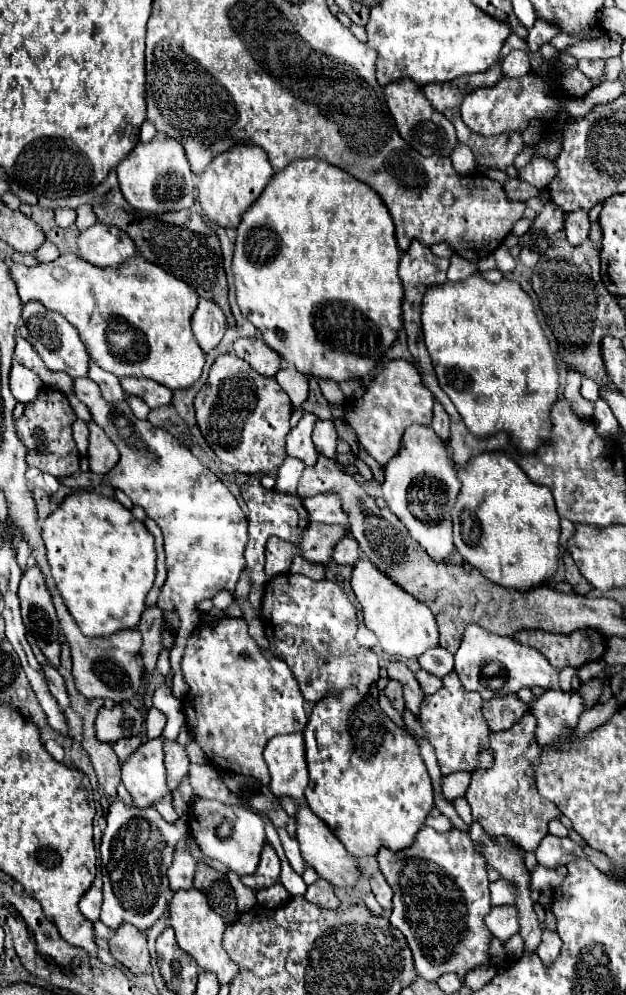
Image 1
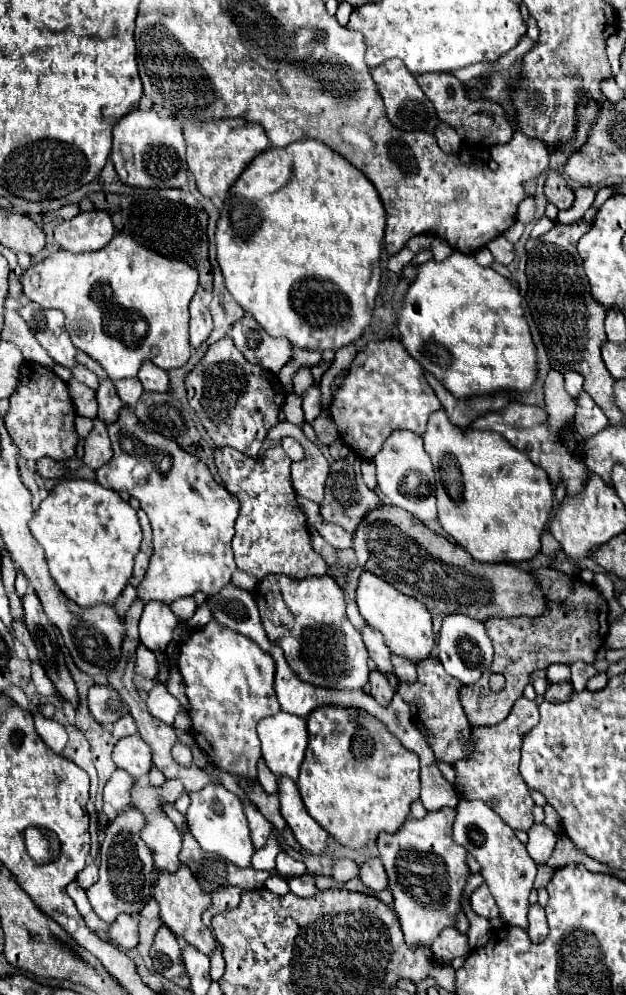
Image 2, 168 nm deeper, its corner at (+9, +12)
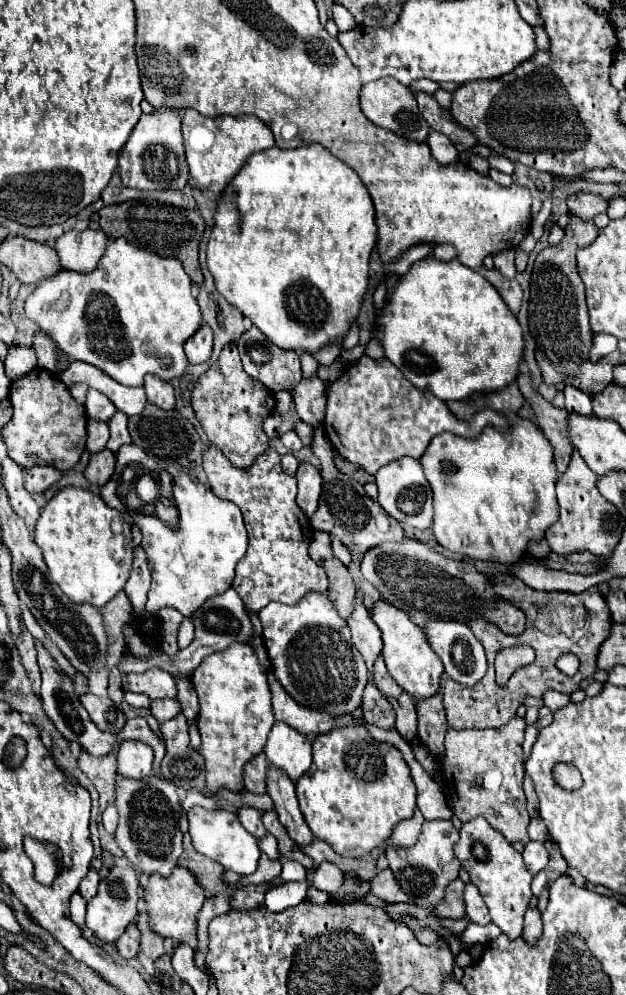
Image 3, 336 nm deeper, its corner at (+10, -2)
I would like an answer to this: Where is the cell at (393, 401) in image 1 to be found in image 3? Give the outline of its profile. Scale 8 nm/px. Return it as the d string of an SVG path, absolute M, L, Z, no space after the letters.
M362 355L356 365L348 367L342 377L328 387L326 397L328 405L324 429L328 439L346 461L366 469L372 475L382 465L404 455L420 457L426 451L430 439L442 431L450 431L466 439L478 437L486 427L494 427L502 433L510 431L508 417L490 409L478 411L470 423L454 419L446 403L430 395L430 391L422 391L406 381L402 371L392 361L376 361L368 355Z

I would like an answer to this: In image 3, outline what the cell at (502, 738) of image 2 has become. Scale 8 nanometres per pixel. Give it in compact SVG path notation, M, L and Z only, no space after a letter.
M514 717L500 729L448 729L446 757L442 761L442 791L454 815L464 823L474 817L484 817L498 829L510 843L520 841L526 845L530 815L526 811L526 797L522 791L524 781L524 741L526 719Z

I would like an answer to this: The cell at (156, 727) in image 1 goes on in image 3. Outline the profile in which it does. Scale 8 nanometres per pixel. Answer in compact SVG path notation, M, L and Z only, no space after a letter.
M152 699L150 711L158 723L166 723L180 711L180 705L176 699Z

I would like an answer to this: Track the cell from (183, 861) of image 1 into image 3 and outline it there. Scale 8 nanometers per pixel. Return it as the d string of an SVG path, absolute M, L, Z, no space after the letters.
M118 777L116 781L116 807L118 807L118 829L116 843L124 851L130 865L146 875L160 873L168 877L182 855L182 833L178 827L180 795L174 783L166 779L148 777L144 781Z

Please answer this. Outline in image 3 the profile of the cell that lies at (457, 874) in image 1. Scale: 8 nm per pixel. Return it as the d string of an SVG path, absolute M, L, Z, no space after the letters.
M434 819L426 821L422 827L422 835L416 845L412 847L386 847L386 859L388 867L394 873L396 881L404 889L404 893L422 907L434 909L444 901L444 893L448 883L458 879L460 861L454 855L454 843L458 841L458 829L452 825L452 821L446 819Z

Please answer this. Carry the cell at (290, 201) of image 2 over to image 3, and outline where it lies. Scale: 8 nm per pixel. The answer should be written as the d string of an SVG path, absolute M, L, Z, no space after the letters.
M322 145L284 151L270 147L254 153L224 189L214 221L206 259L216 289L274 345L316 353L348 335L368 291L368 263L378 229L368 189L346 163L332 157Z

